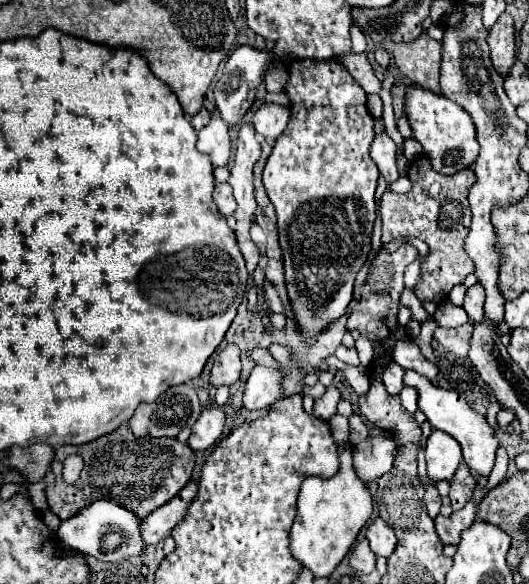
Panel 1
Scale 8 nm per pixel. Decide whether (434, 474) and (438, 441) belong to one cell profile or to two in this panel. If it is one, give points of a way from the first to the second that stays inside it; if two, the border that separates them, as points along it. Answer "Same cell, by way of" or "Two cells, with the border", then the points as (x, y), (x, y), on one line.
Same cell, by way of (439, 458)

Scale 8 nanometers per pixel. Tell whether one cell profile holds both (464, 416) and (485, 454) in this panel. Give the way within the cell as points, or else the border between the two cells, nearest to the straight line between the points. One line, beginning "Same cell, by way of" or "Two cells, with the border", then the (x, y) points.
Same cell, by way of (476, 435)

